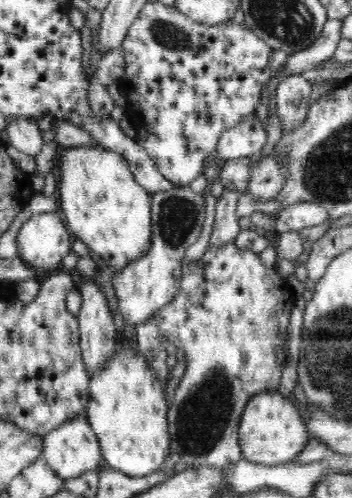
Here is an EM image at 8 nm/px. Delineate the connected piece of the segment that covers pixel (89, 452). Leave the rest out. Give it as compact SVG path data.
M78 416L60 424L58 428L48 432L43 437L43 452L41 458L62 481L70 481L82 477L86 472L99 470L103 465L101 447L91 424L86 417Z

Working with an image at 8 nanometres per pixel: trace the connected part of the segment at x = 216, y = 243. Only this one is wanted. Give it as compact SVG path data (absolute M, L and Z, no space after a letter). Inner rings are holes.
M224 188L221 197L215 204L215 221L212 233L210 234L210 247L221 248L222 245L235 242L238 233L241 231L238 225L239 218L236 216L236 207L241 192Z

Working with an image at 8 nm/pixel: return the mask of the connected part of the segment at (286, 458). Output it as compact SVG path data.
M279 392L254 394L240 418L239 444L244 458L252 463L277 466L293 462L310 441L311 434L304 425L295 401L288 400Z

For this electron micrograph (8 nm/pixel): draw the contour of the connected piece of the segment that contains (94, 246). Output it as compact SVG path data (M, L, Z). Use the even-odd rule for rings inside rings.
M101 146L63 148L56 166L59 213L72 237L81 240L101 264L122 270L152 245L152 205L148 191L136 182L127 162Z

